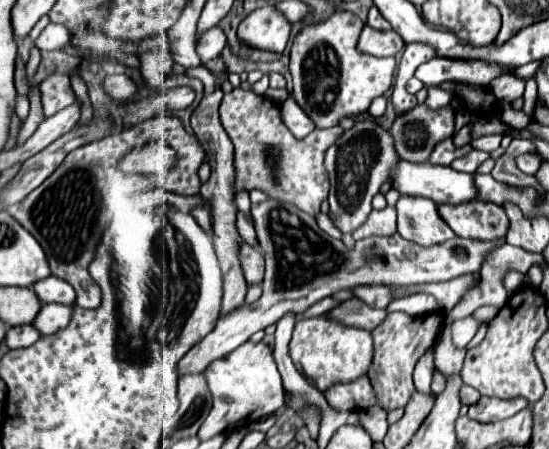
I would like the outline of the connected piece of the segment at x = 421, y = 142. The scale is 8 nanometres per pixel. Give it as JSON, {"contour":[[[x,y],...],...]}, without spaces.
{"contour":[[[425,104],[413,108],[405,118],[395,118],[391,130],[401,160],[427,162],[433,144],[441,138],[453,136],[453,108],[429,110]]]}

